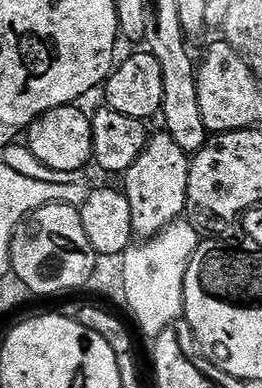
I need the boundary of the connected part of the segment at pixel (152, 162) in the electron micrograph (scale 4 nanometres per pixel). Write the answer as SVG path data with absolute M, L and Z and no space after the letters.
M161 132L149 138L148 147L142 150L142 155L122 175L122 192L134 213L134 228L141 232L143 229L146 235L164 228L169 221L181 218L186 208L190 157L187 150L184 147L182 149L183 144L172 133Z

